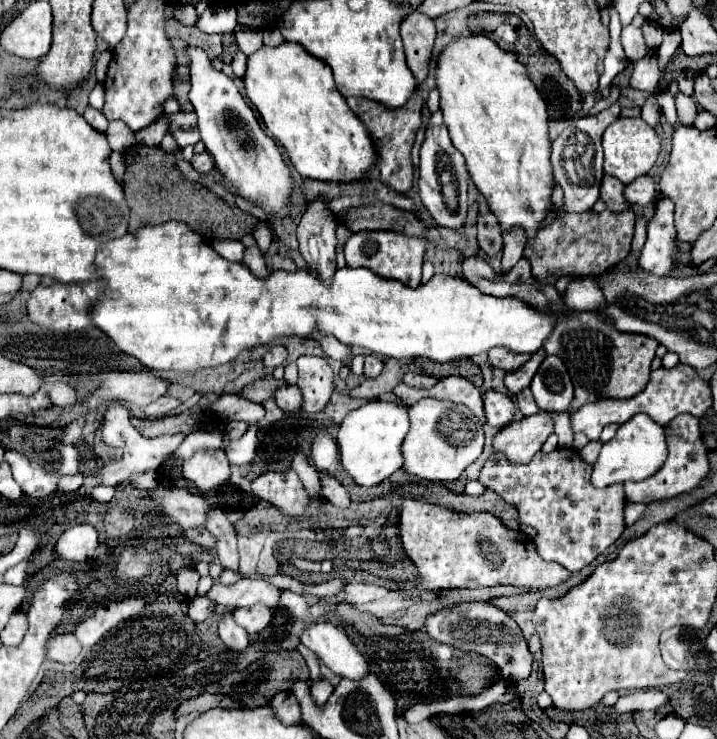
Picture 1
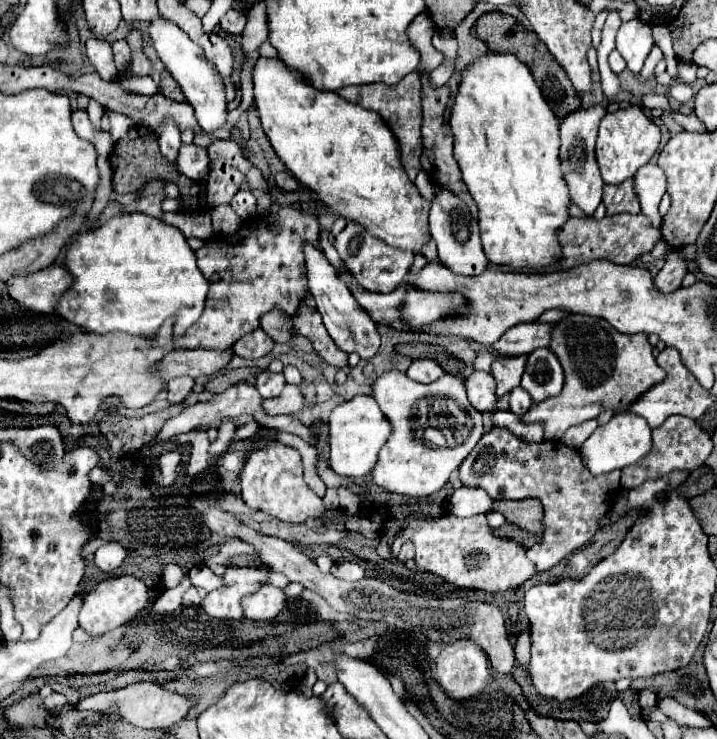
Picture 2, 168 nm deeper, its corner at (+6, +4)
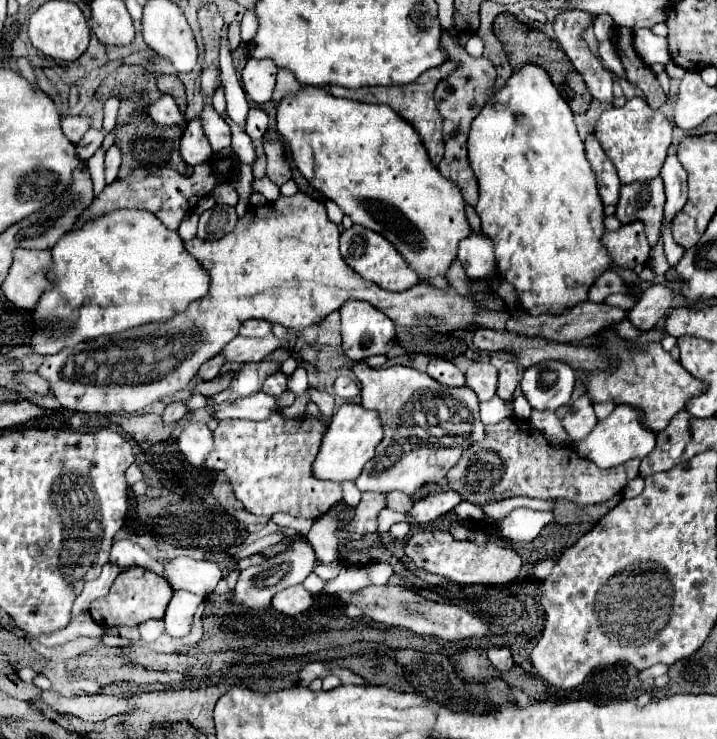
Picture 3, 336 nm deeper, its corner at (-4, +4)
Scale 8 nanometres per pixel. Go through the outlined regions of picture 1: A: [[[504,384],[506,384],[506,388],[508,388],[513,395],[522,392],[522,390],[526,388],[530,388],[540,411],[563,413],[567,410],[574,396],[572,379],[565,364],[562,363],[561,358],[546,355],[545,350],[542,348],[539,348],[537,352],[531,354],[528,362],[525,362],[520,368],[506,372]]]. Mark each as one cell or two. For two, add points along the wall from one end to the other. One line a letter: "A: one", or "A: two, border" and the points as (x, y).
A: two, border (546, 355), (532, 376), (529, 387)

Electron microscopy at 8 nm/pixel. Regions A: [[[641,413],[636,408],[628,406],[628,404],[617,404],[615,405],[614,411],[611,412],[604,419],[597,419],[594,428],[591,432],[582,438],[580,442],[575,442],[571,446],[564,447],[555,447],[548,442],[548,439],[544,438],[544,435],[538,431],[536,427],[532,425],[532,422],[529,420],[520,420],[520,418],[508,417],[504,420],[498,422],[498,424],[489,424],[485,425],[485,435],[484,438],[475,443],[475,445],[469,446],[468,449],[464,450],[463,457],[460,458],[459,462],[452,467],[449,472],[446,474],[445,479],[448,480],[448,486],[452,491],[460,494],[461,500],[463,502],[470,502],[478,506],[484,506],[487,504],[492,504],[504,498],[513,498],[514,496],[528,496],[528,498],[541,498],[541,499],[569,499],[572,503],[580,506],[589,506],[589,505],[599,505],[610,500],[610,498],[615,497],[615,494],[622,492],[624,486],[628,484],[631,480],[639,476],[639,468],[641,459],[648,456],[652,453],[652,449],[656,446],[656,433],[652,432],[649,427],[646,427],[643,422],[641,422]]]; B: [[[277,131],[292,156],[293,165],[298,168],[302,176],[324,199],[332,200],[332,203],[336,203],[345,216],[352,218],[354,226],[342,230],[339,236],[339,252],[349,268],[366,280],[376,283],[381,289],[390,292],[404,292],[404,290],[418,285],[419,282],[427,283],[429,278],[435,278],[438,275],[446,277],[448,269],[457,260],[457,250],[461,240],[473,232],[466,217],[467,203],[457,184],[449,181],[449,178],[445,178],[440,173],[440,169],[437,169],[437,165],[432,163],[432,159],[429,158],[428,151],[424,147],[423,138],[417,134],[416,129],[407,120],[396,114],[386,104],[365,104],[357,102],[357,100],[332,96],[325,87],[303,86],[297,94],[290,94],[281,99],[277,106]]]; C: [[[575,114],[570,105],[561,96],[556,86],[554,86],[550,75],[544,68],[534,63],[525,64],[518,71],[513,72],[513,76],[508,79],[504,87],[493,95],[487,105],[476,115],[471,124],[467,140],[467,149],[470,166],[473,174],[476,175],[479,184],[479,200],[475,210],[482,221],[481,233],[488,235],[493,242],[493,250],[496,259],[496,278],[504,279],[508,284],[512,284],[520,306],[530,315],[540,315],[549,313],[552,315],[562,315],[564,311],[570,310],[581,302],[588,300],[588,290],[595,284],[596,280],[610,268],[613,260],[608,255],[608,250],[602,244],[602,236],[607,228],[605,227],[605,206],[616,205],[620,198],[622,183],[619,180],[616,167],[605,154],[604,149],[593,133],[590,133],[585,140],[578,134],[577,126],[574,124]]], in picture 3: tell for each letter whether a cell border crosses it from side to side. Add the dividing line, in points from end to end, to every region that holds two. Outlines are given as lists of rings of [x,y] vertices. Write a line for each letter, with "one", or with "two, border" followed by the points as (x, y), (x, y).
A: two, border (573, 445), (572, 448), (581, 457), (604, 468), (613, 467), (632, 458), (640, 459)
B: two, border (354, 225), (363, 225), (380, 233), (399, 253), (420, 281)
C: two, border (585, 140), (583, 144), (587, 161), (596, 178), (599, 197), (605, 205)

